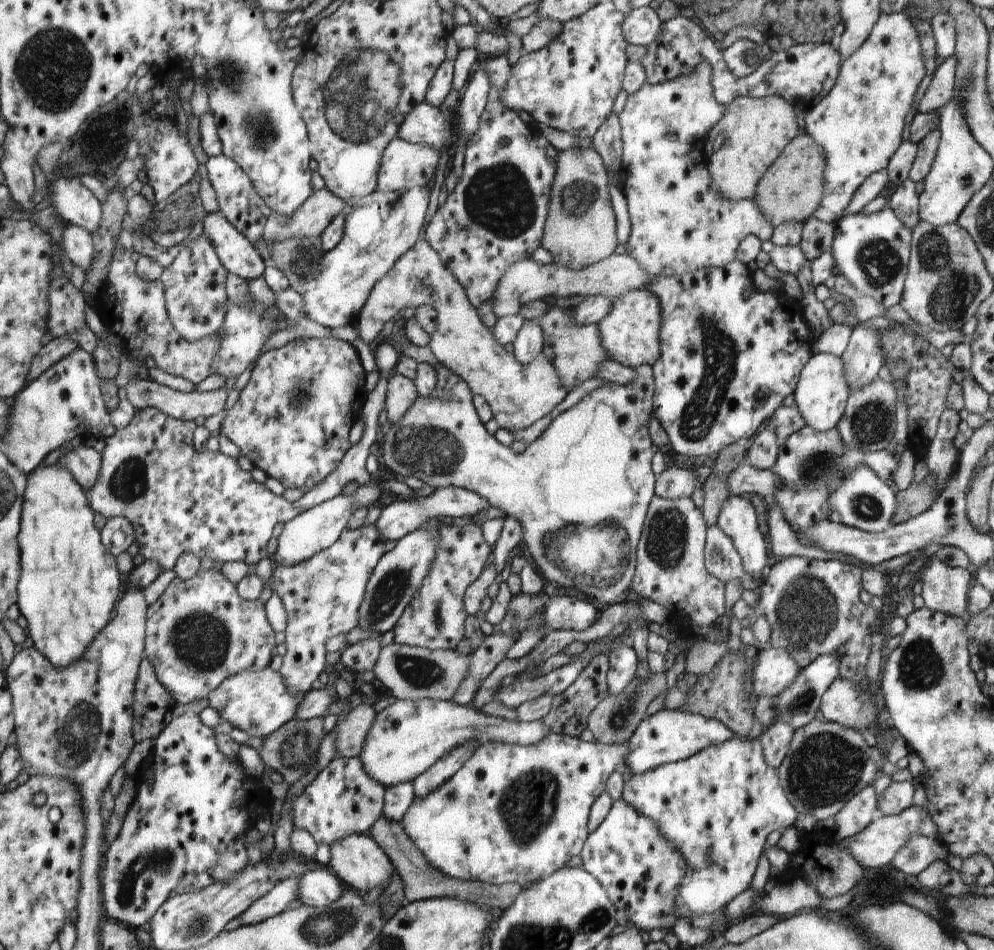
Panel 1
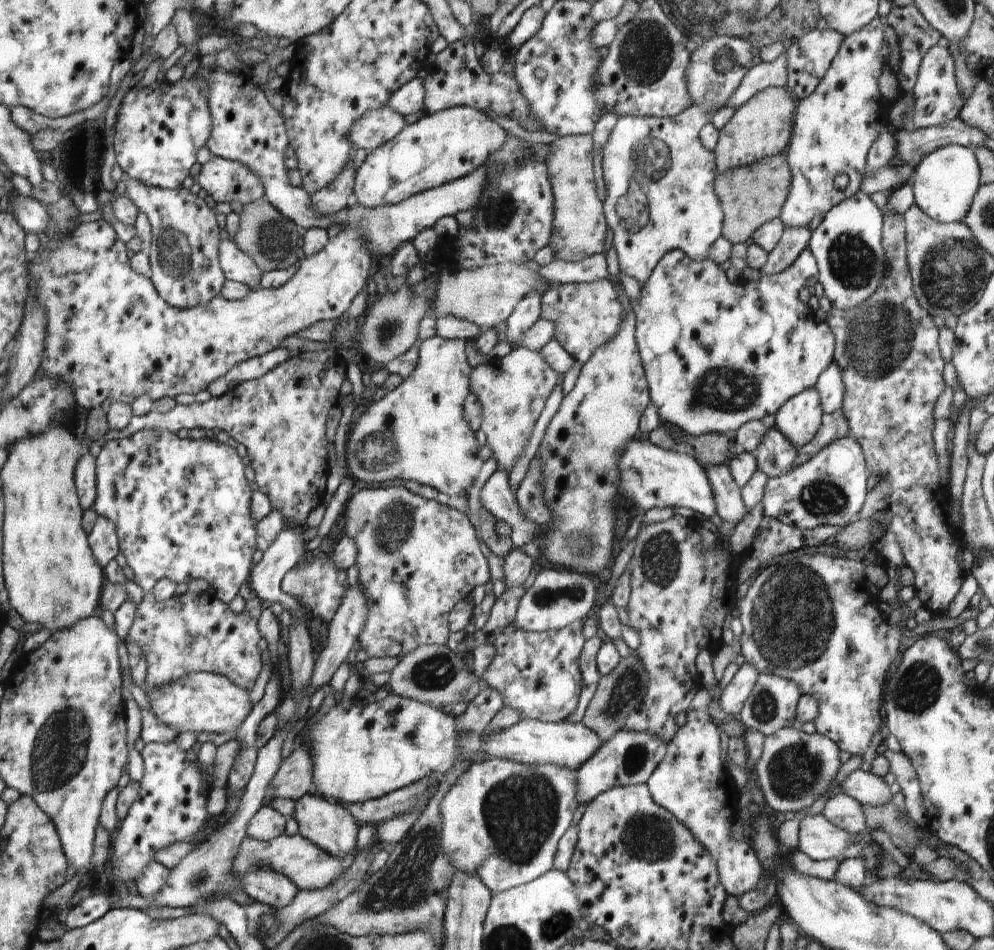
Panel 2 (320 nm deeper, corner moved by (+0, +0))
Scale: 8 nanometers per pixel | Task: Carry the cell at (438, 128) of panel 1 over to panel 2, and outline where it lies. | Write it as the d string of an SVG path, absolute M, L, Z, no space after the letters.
M386 107L381 111L370 111L354 124L351 141L355 150L377 151L394 136L400 135L406 126L406 116L402 116L396 109Z

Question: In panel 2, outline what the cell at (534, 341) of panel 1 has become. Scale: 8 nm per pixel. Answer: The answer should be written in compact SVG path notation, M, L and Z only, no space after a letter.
M538 291L530 292L528 296L521 300L516 310L509 317L504 340L511 347L516 347L518 342L520 342L520 338L522 338L522 334L539 320L540 314L541 294Z

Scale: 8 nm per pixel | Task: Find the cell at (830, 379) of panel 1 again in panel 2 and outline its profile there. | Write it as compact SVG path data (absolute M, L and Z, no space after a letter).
M816 388L800 392L776 414L775 428L781 430L800 449L816 438L821 430L825 410Z

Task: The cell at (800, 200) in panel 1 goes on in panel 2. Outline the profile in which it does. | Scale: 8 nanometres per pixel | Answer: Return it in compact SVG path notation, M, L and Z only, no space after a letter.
M786 153L766 156L750 166L718 174L718 196L722 196L722 204L726 204L726 240L734 245L744 243L770 220L778 219L792 186L793 170Z

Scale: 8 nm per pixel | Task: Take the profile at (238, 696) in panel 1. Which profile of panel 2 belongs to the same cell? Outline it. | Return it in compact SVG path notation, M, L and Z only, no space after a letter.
M202 671L192 672L185 679L178 680L169 687L154 688L147 696L150 711L164 727L170 727L179 733L229 733L235 739L245 720L253 712L254 704L250 692L249 689L234 684L226 676Z

